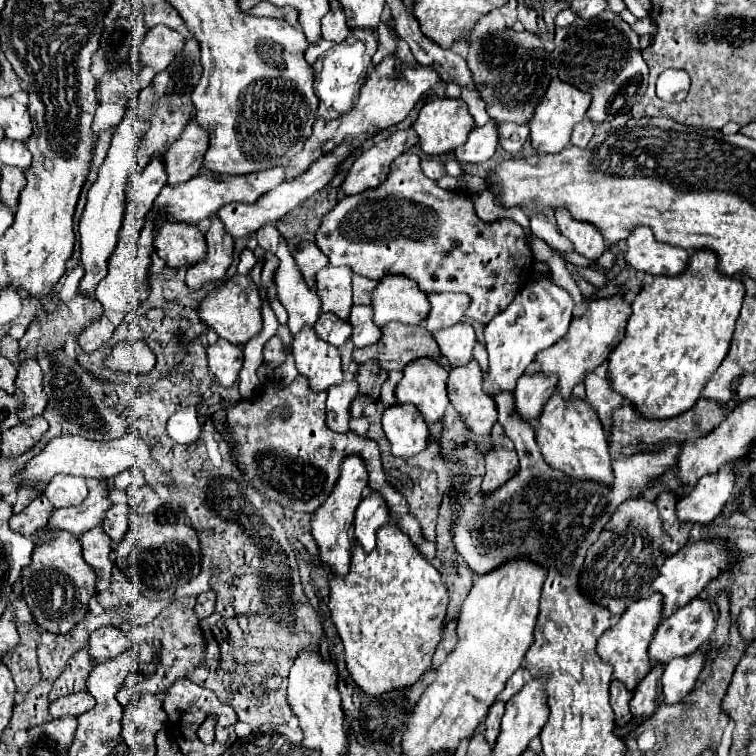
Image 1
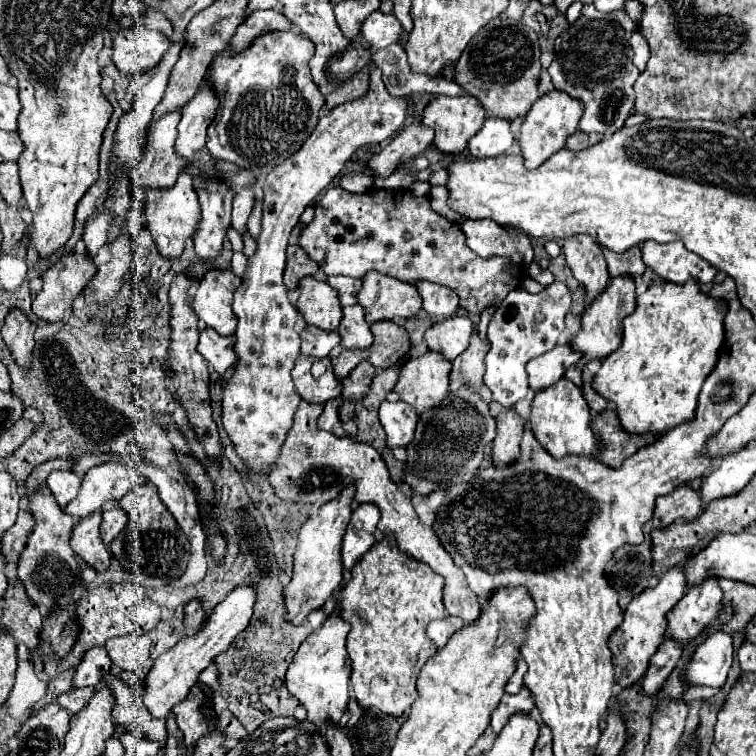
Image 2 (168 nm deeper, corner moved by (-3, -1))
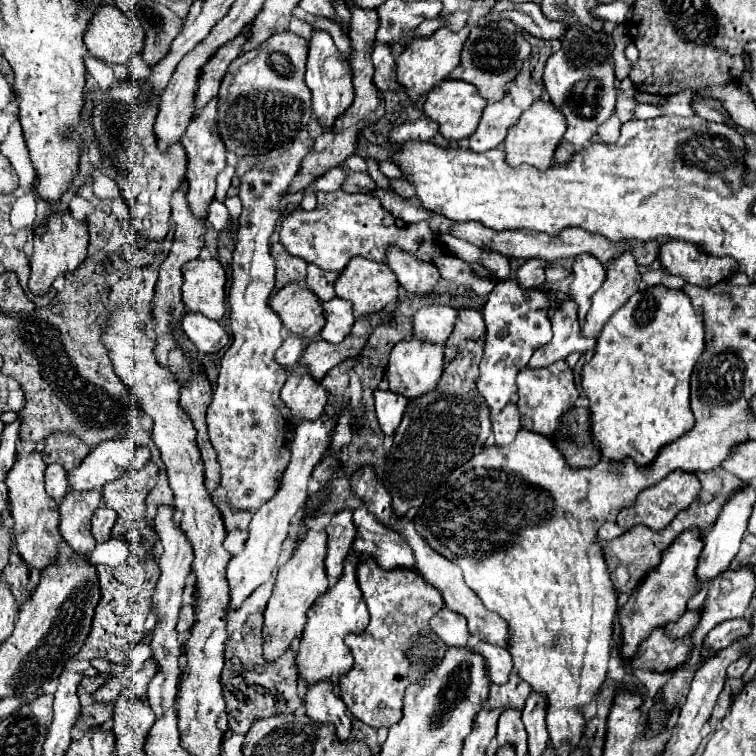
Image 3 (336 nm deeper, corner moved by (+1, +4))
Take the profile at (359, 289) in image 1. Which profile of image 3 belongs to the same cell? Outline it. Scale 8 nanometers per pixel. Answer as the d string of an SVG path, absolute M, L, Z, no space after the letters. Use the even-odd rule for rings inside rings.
M314 264L308 266L308 276L306 276L306 286L322 300L332 300L336 298L334 294L334 282L336 282L338 274L336 272L324 272L320 268L316 268Z

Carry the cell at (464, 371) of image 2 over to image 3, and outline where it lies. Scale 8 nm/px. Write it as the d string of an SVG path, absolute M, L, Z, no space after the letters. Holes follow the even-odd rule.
M476 308L460 310L460 318L454 326L454 332L452 332L452 336L448 338L448 342L444 346L446 362L456 356L460 342L464 342L464 340L482 340L484 336L486 336L486 326L484 326L482 314Z

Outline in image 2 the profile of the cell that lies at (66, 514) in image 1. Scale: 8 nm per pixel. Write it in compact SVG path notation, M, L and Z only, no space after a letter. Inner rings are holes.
M106 461L102 465L92 467L84 479L80 493L64 507L66 513L74 517L88 517L102 507L102 503L118 501L130 491L130 473L128 467L116 461Z

